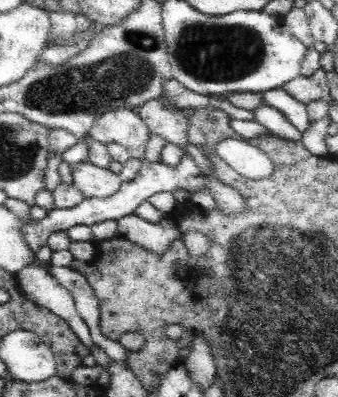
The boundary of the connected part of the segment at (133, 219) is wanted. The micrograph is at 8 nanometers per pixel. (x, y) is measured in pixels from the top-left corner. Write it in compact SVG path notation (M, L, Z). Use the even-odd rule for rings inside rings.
M136 214L123 216L118 220L118 236L133 245L139 245L159 257L167 252L171 243L180 238L180 231L177 224L168 216L162 219L159 224L151 224Z

